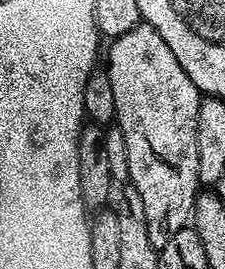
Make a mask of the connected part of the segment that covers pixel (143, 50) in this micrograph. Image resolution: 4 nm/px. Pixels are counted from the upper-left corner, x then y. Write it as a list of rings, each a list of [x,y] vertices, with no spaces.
[[[146,22],[136,29],[116,37],[110,44],[108,70],[112,81],[112,97],[116,101],[116,125],[124,133],[124,145],[128,148],[129,186],[140,193],[144,201],[144,214],[148,217],[148,237],[152,245],[161,249],[172,241],[179,229],[191,222],[194,213],[194,198],[198,196],[198,158],[196,157],[196,121],[200,92],[198,86],[180,69],[180,61],[172,57],[172,49],[164,37],[156,33]]]

